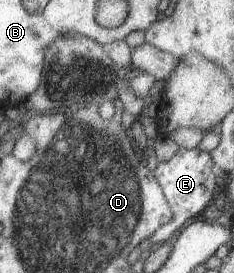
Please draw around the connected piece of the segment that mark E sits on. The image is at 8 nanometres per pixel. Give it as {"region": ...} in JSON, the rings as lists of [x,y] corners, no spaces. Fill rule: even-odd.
{"region":[[[178,148],[176,154],[165,163],[158,163],[156,169],[152,172],[158,185],[161,187],[165,200],[173,213],[172,219],[163,226],[158,227],[150,238],[152,247],[160,242],[164,242],[176,229],[182,227],[188,219],[198,215],[200,211],[212,203],[212,193],[218,181],[216,181],[216,169],[208,152],[197,151],[196,148],[185,150]]]}

